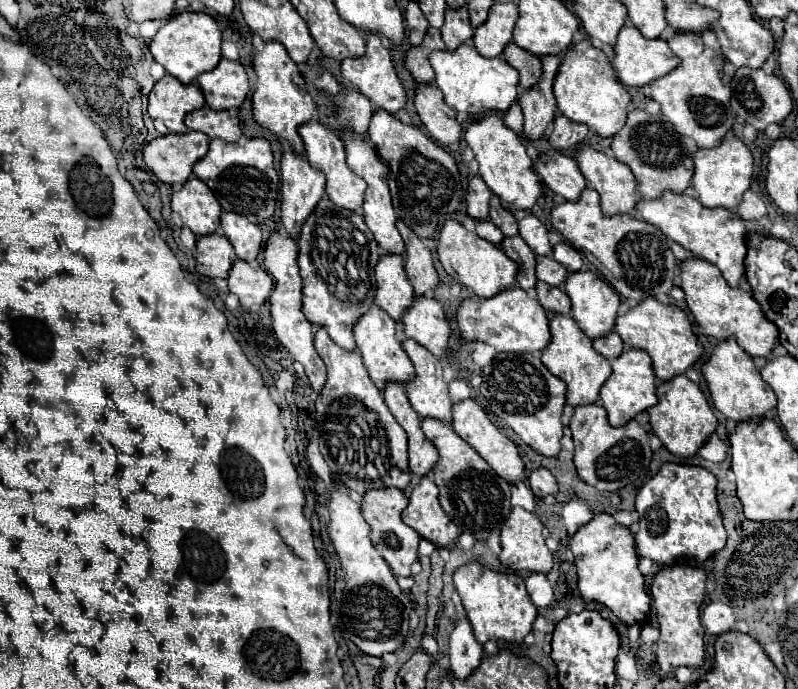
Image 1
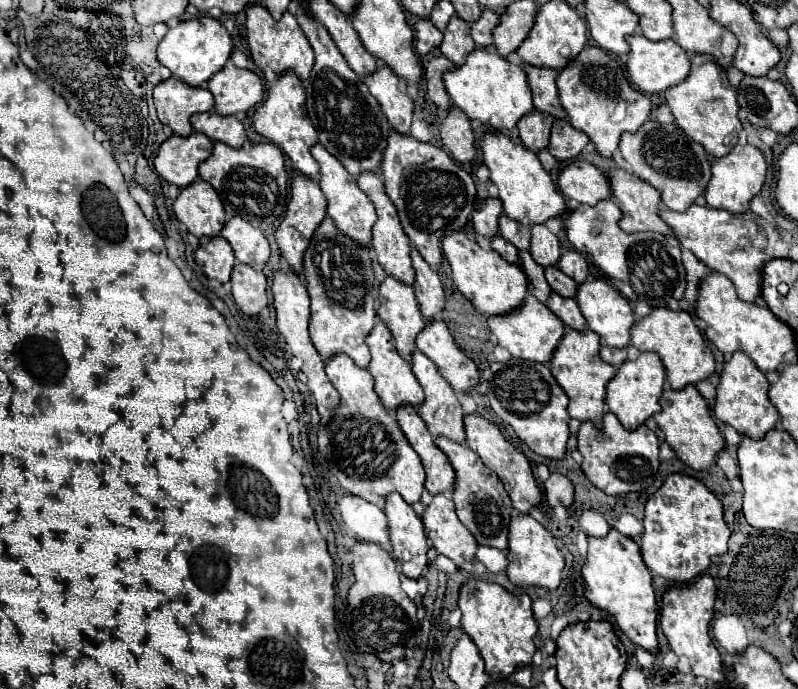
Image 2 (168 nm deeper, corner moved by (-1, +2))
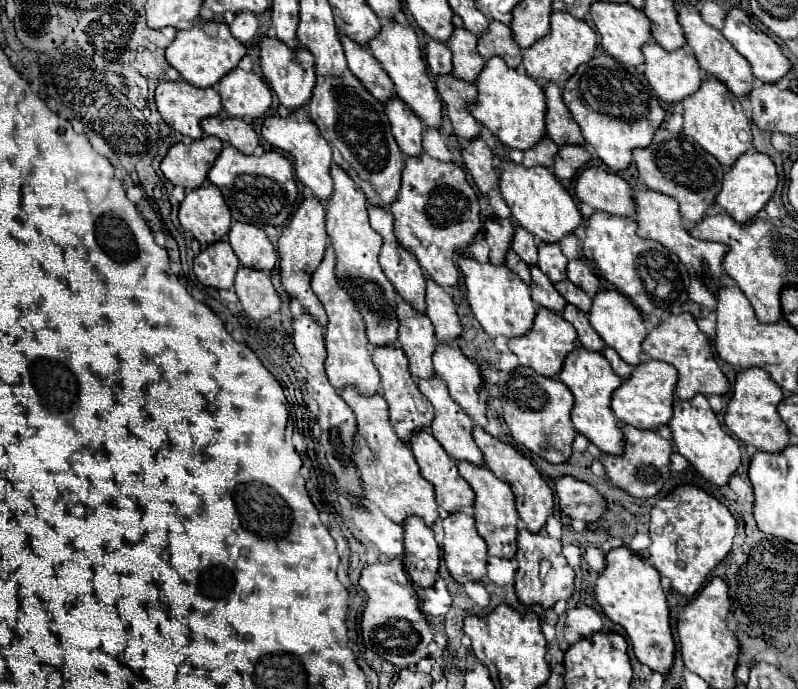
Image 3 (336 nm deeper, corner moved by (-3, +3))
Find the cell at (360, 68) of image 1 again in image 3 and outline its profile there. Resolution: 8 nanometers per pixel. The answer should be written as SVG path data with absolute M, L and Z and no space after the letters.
M391 95L389 101L385 101L385 113L391 121L393 137L403 151L403 155L421 155L421 133L423 133L423 121L415 117L415 113L409 109L407 103L403 103L397 95Z

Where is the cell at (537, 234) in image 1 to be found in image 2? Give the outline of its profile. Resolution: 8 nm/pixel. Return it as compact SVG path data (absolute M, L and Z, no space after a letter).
M531 226L531 256L543 268L557 266L561 242L547 230L547 226Z

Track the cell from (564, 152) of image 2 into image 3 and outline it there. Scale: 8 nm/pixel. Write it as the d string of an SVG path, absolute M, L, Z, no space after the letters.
M561 145L555 159L555 175L559 179L571 179L585 163L591 161L591 153L583 145Z

